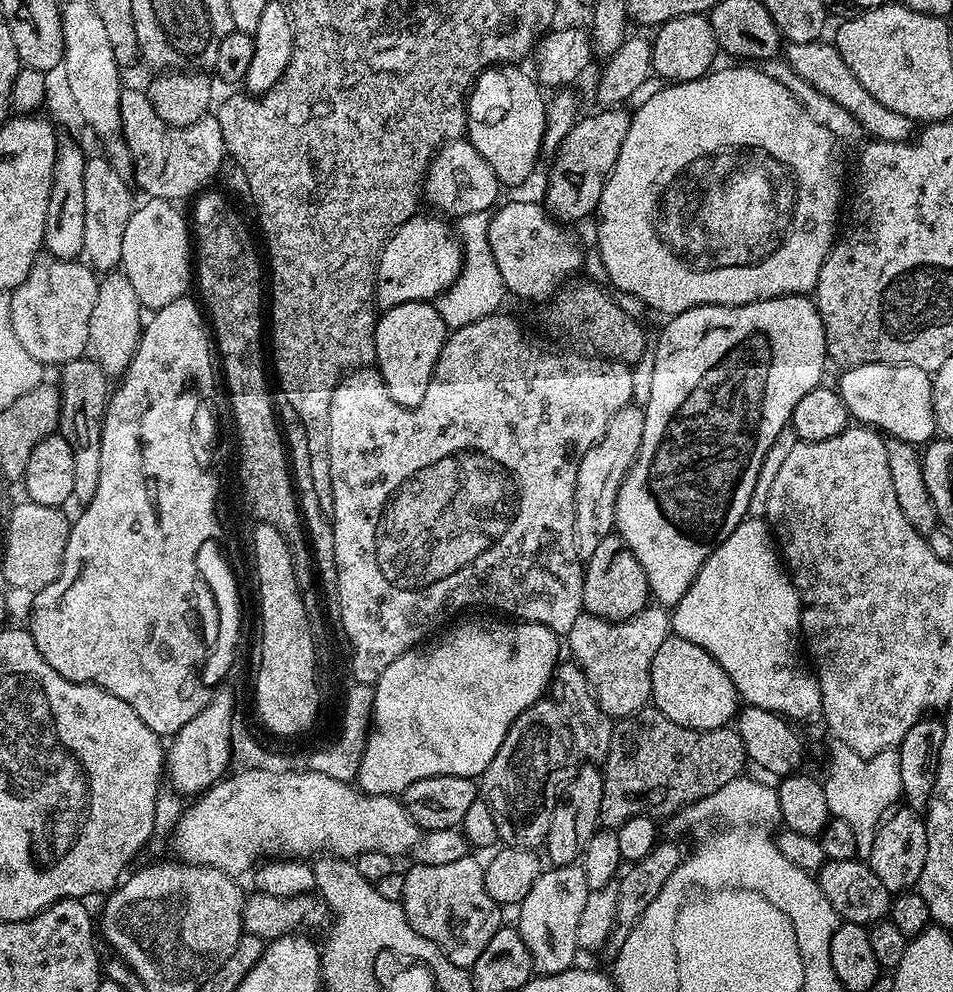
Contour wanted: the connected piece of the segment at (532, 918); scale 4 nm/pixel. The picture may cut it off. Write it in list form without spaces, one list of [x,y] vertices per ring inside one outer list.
[[[579,863],[561,864],[541,871],[530,894],[518,906],[520,917],[514,920],[520,929],[520,937],[530,950],[533,969],[541,976],[558,974],[573,967],[578,957],[578,922],[590,891],[586,874]]]

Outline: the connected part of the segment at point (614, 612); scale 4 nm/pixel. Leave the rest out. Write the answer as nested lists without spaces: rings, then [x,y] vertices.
[[[619,534],[602,538],[594,554],[590,554],[590,558],[584,564],[582,602],[587,615],[601,616],[604,620],[614,621],[639,616],[643,608],[649,607],[650,593],[646,570],[642,570],[642,562],[634,558],[634,554]]]

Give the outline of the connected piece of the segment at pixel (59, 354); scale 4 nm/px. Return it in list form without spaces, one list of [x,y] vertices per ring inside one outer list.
[[[47,254],[37,256],[34,266],[30,266],[30,274],[26,274],[26,282],[10,293],[10,322],[14,326],[14,334],[18,334],[18,342],[22,342],[30,358],[45,366],[63,366],[71,360],[81,359],[89,351],[90,313],[94,311],[94,298],[98,298],[99,285],[97,273],[79,259],[63,260]]]

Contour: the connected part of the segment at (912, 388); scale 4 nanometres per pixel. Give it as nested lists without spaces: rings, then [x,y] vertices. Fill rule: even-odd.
[[[859,364],[841,371],[838,391],[857,425],[879,430],[885,437],[924,446],[937,435],[932,401],[932,376],[909,364]]]

